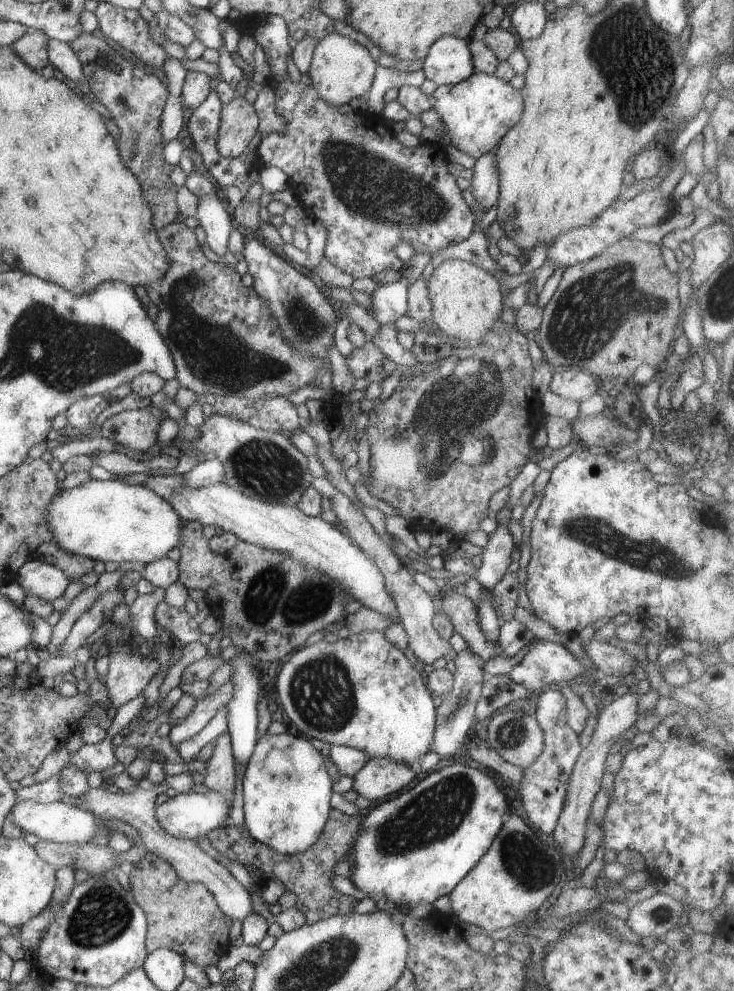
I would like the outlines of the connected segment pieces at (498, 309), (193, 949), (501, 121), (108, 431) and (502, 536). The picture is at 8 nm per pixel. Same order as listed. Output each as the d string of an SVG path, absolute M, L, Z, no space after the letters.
M461 259L442 261L427 280L427 293L431 302L432 322L438 326L440 332L464 342L476 343L484 339L485 334L500 319L504 308L505 293L500 292L497 278L480 267Z
M147 853L144 860L139 863L132 864L132 869L127 871L131 880L131 891L135 896L138 906L144 911L147 918L147 935L145 940L146 950L151 953L156 949L171 949L181 955L188 957L202 970L207 966L216 965L218 959L226 954L232 947L228 936L232 919L223 913L218 906L214 895L200 882L183 881L179 874L164 859L159 856Z
M474 72L470 78L455 85L439 86L432 95L435 98L433 109L438 112L441 122L449 136L449 144L460 153L471 156L474 160L496 150L504 135L519 121L522 116L524 101L520 89L515 89L509 83L495 75Z
M151 405L145 409L122 411L101 425L100 436L120 444L125 451L148 452L159 446L157 429L162 413Z
M503 520L495 532L488 534L489 543L483 547L482 565L476 579L488 590L494 588L502 580L512 562L510 554L512 554L515 545L507 525L508 522Z

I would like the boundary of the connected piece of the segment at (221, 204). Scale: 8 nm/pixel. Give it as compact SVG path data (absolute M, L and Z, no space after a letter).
M221 194L200 195L195 218L206 232L208 246L220 256L228 252L228 236L234 227L228 204Z

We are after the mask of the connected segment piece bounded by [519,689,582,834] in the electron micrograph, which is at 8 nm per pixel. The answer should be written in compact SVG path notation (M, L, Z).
M543 690L536 698L536 706L534 717L543 730L545 745L542 754L539 754L529 767L522 769L519 797L531 826L544 834L553 834L565 805L567 786L574 763L582 748L578 743L578 735L568 726L567 700L561 691Z

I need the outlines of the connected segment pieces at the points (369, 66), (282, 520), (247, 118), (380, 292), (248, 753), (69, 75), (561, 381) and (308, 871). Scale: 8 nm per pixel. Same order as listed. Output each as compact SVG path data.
M330 33L319 40L307 75L316 94L332 106L341 107L350 101L366 96L373 85L379 64L363 45L338 33Z
M171 474L148 478L144 486L165 498L184 522L199 522L203 526L214 524L225 532L235 534L240 541L281 552L303 567L329 576L331 581L336 581L342 587L348 599L357 600L363 607L400 624L397 606L386 590L382 571L351 537L322 517L309 517L297 506L247 497L225 482L192 489L185 484L182 475Z
M236 96L221 109L216 148L226 158L233 159L246 152L259 128L255 106L244 97Z
M403 277L394 283L378 285L371 294L370 312L371 317L381 325L394 323L406 314L409 307L408 289L409 283Z
M238 649L238 651L243 653L242 656L230 661L233 664L233 673L230 681L234 683L235 689L233 697L227 704L227 731L231 736L234 760L238 761L238 766L240 766L240 768L244 768L253 755L258 740L258 736L256 736L258 724L256 704L258 702L258 691L262 686L260 683L262 673L258 675L252 673L254 672L254 667L259 669L258 662L255 661L253 664L250 660L246 660L248 654L245 652L245 649Z
M58 39L47 40L47 55L53 67L66 77L68 82L85 79L81 62L68 43Z
M557 366L553 371L549 391L566 400L580 403L600 390L600 381L588 371L563 366Z
M332 809L320 838L306 852L295 855L280 854L269 846L255 841L246 830L245 825L238 827L230 824L228 828L218 827L211 830L206 836L212 846L230 860L237 860L263 870L264 881L267 881L269 877L281 880L285 890L296 894L295 907L307 918L307 924L311 925L334 915L348 915L354 911L357 900L334 890L331 887L331 880L334 877L332 871L334 866L342 860L348 860L350 849L355 841L355 834L362 819L358 814L347 815L337 809Z

